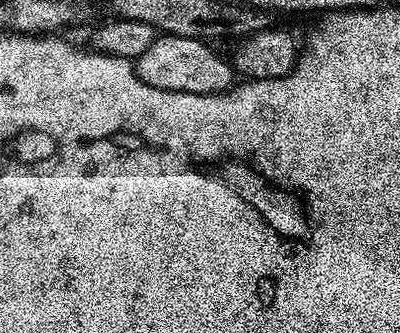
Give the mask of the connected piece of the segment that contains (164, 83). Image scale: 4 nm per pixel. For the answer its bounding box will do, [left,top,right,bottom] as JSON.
[134,34,234,96]

